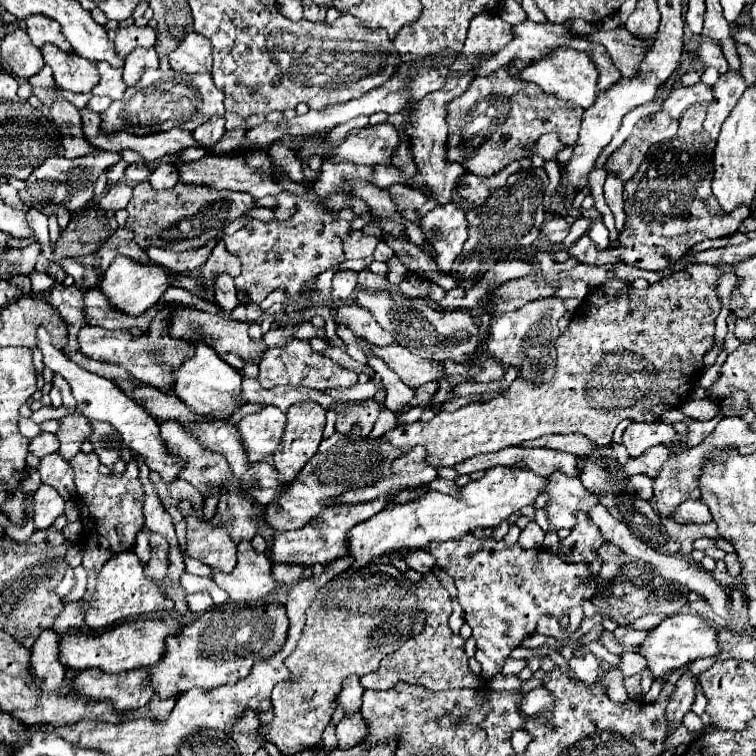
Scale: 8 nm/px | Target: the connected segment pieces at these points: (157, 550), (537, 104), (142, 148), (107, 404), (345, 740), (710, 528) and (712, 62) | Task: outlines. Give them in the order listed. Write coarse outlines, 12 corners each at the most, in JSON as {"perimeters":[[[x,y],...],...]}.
{"perimeters":[[[150,534],[152,556],[146,576],[162,580],[168,570],[168,542]],[[510,75],[450,102],[448,160],[494,176],[582,108]],[[82,112],[82,130],[94,148],[128,148],[154,162],[200,146],[182,128],[150,136],[100,132],[100,118]],[[50,344],[44,364],[62,374],[90,420],[110,422],[166,484],[186,466],[170,454],[158,422],[114,382]],[[360,712],[336,726],[338,748],[362,742],[368,726]],[[672,516],[662,520],[680,554],[688,556],[696,538],[721,539],[714,521],[678,524]],[[712,40],[700,44],[696,56],[704,66],[728,70],[726,58]]]}

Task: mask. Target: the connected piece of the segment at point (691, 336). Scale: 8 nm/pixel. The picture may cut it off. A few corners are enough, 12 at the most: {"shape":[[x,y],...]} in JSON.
{"shape":[[710,264],[592,288],[546,384],[382,436],[432,466],[546,434],[612,442],[684,402]]}

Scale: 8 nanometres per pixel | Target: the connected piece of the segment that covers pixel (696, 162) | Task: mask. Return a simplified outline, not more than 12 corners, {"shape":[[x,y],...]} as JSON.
{"shape":[[706,104],[680,116],[624,186],[626,226],[600,252],[568,254],[664,270],[750,208],[724,214],[710,190]]}

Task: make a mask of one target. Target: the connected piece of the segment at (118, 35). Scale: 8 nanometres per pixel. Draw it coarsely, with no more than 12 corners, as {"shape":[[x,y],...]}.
{"shape":[[128,26],[108,32],[120,58],[134,48],[150,48],[156,32],[146,26]]}

